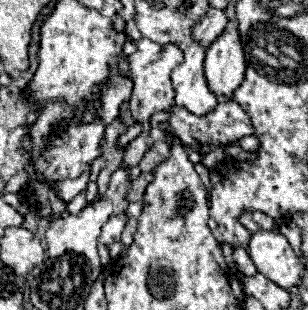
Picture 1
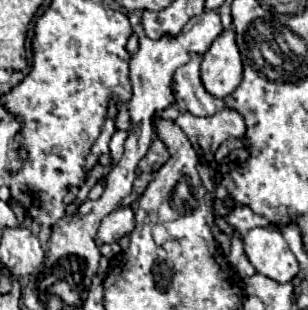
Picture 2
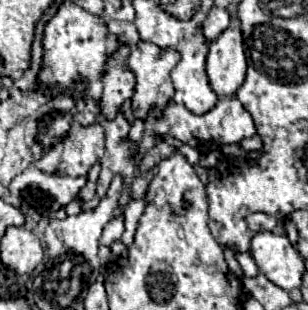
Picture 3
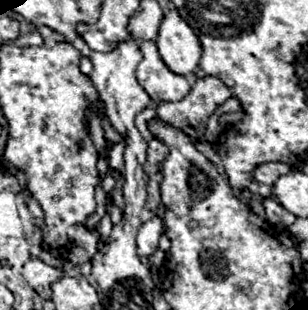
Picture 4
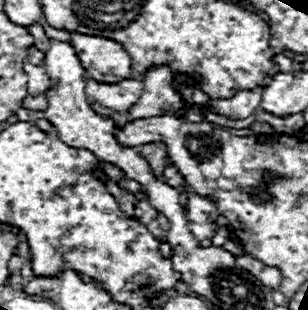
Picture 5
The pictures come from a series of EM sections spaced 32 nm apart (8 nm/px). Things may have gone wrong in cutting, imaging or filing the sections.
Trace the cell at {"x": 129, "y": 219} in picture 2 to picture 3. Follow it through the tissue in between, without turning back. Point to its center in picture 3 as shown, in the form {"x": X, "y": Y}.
{"x": 113, "y": 231}

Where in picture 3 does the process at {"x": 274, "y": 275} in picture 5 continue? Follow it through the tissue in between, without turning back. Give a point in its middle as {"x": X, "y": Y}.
{"x": 97, "y": 306}

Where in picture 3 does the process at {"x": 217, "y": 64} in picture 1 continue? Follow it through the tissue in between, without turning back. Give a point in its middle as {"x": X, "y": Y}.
{"x": 227, "y": 63}

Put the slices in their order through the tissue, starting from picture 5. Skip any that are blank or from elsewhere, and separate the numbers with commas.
5, 2, 4, 1, 3

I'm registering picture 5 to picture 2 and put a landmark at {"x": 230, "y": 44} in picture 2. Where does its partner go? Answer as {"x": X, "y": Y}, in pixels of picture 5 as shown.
{"x": 85, "y": 39}

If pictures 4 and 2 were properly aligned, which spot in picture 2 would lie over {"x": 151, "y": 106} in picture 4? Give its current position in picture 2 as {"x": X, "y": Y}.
{"x": 172, "y": 109}

